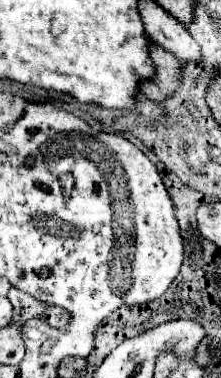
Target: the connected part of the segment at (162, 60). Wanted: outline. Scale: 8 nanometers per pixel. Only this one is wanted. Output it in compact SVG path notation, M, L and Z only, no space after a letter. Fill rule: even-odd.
M149 41L149 51L151 51L149 57L153 59L155 67L155 77L145 79L145 83L141 83L139 93L143 93L151 101L161 103L175 91L177 83L181 81L179 59L175 55L169 55L169 51L165 51L163 47L157 47L157 43L153 41Z

